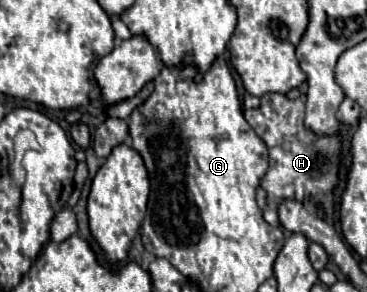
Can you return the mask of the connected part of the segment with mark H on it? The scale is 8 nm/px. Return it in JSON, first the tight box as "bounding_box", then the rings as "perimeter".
{"bounding_box":[245,93,341,213],"perimeter":[[[265,93],[257,109],[245,109],[245,119],[269,149],[269,169],[261,179],[261,187],[267,191],[267,203],[273,211],[283,199],[297,199],[301,203],[315,199],[317,205],[323,205],[327,213],[331,213],[333,197],[329,195],[337,183],[341,153],[339,137],[319,137],[309,133],[303,125],[303,113],[305,95],[287,99],[287,95],[281,93]]]}

